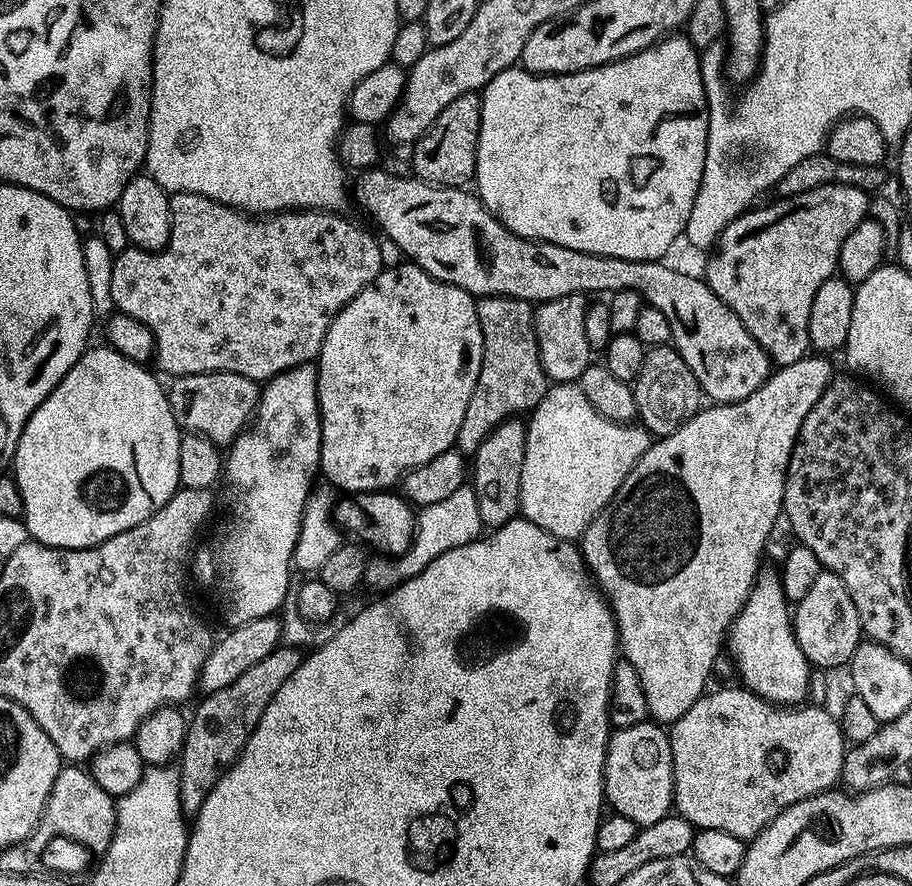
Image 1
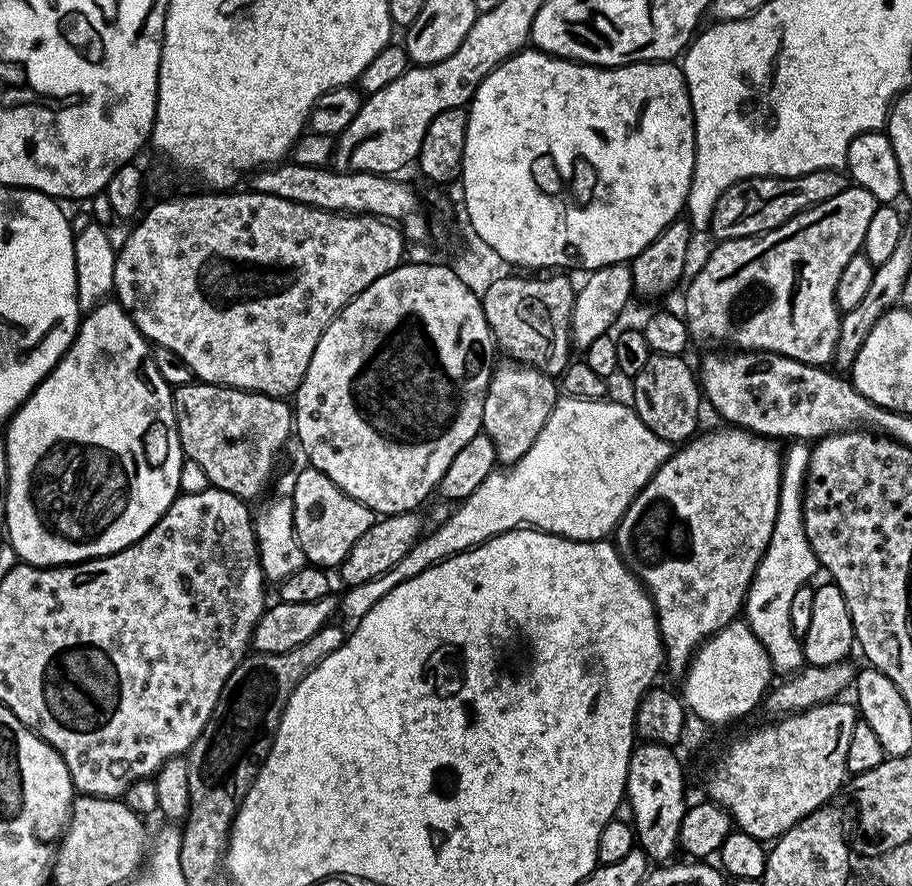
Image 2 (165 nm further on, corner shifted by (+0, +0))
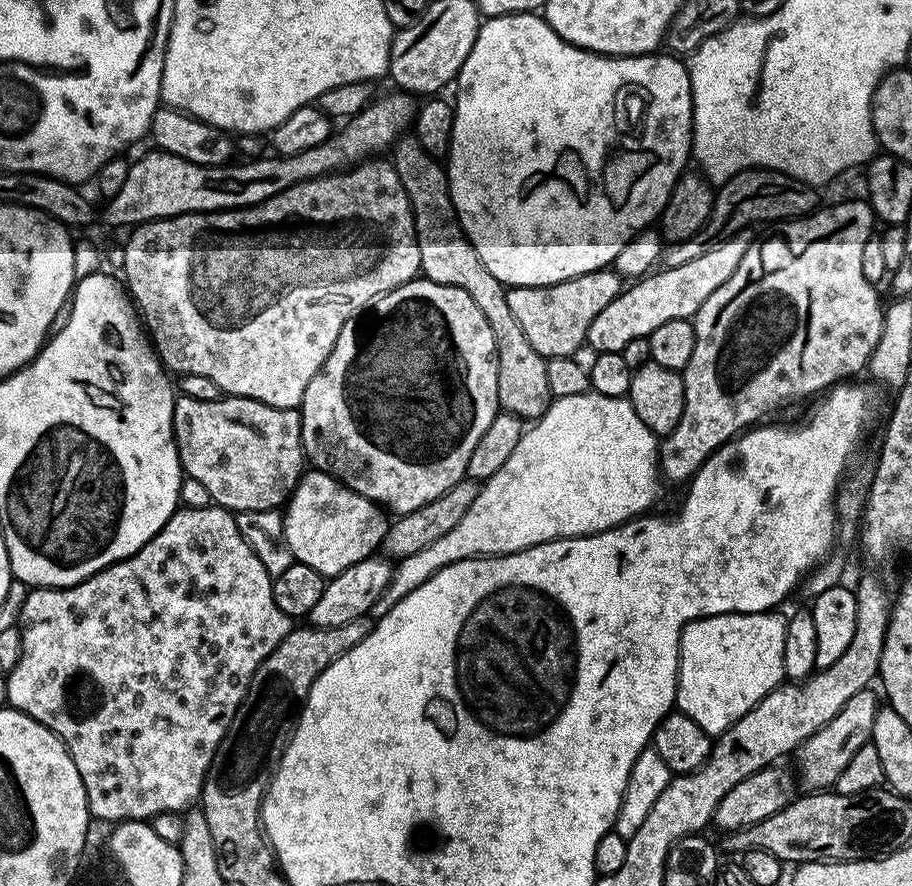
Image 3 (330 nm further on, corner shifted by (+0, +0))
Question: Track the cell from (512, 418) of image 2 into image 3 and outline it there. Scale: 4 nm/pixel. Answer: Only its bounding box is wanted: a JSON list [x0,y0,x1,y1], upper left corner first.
[390,134,554,422]

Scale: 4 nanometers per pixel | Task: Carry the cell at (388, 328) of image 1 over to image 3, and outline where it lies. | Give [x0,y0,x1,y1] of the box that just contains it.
[299,278,500,514]

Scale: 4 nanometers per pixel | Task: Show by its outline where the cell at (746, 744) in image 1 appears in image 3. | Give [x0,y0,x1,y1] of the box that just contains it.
[798,687,878,789]

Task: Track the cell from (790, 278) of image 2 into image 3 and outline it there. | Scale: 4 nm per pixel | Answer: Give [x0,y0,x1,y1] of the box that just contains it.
[658,198,886,485]

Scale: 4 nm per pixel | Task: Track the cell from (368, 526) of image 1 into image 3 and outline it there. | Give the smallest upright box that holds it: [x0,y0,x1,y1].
[283,470,390,578]

